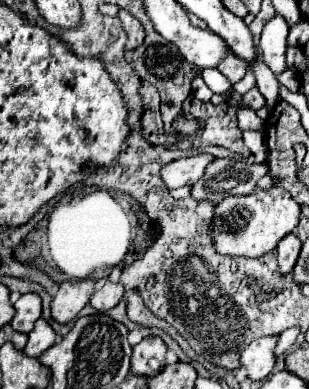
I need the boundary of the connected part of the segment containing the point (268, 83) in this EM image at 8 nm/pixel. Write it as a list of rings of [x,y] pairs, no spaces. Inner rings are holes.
[[[262,58],[254,60],[254,62],[250,64],[250,70],[252,70],[254,76],[256,76],[256,86],[260,88],[262,96],[266,98],[266,104],[268,104],[268,106],[274,106],[274,104],[280,100],[280,98],[278,98],[278,80],[276,80],[276,76],[272,74],[272,70],[268,68],[268,64],[266,64]]]

